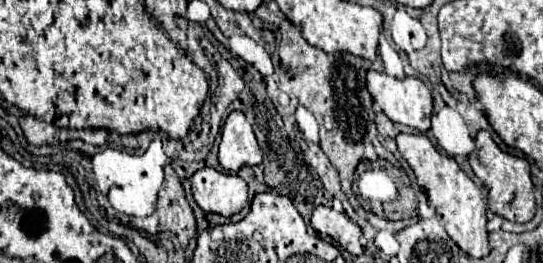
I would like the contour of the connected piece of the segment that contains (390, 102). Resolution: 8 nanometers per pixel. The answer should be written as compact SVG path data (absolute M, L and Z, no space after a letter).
M369 70L367 74L367 88L375 100L375 104L383 110L383 114L397 122L397 124L405 124L409 128L415 128L419 132L427 132L431 128L431 114L433 114L433 96L429 92L429 88L419 80L419 78L403 78L397 80L393 76L381 74L381 72L373 72Z

